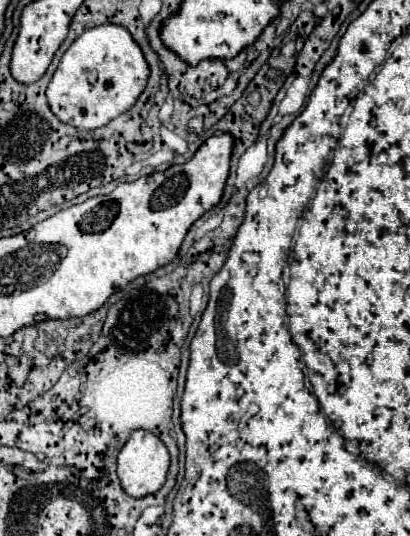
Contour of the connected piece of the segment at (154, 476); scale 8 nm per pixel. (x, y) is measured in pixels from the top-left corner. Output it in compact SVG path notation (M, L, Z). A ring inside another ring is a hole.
M134 430L130 434L126 446L118 454L118 478L120 478L120 484L122 484L124 492L134 496L134 498L142 498L142 496L158 492L162 488L162 484L166 482L168 466L170 466L168 448L164 446L164 442L158 436L154 436L148 430Z

